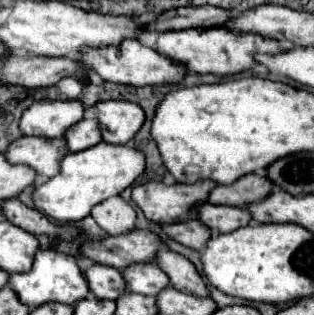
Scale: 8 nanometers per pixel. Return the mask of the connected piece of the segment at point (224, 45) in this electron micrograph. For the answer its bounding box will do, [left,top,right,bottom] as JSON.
[156,28,284,76]

